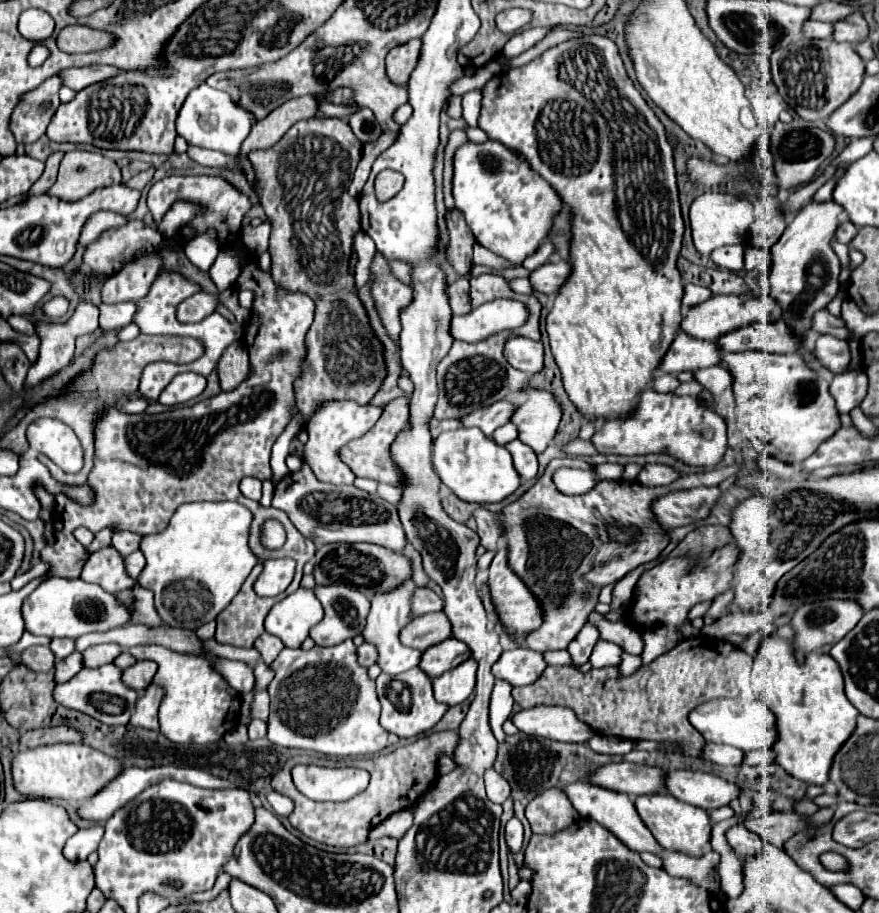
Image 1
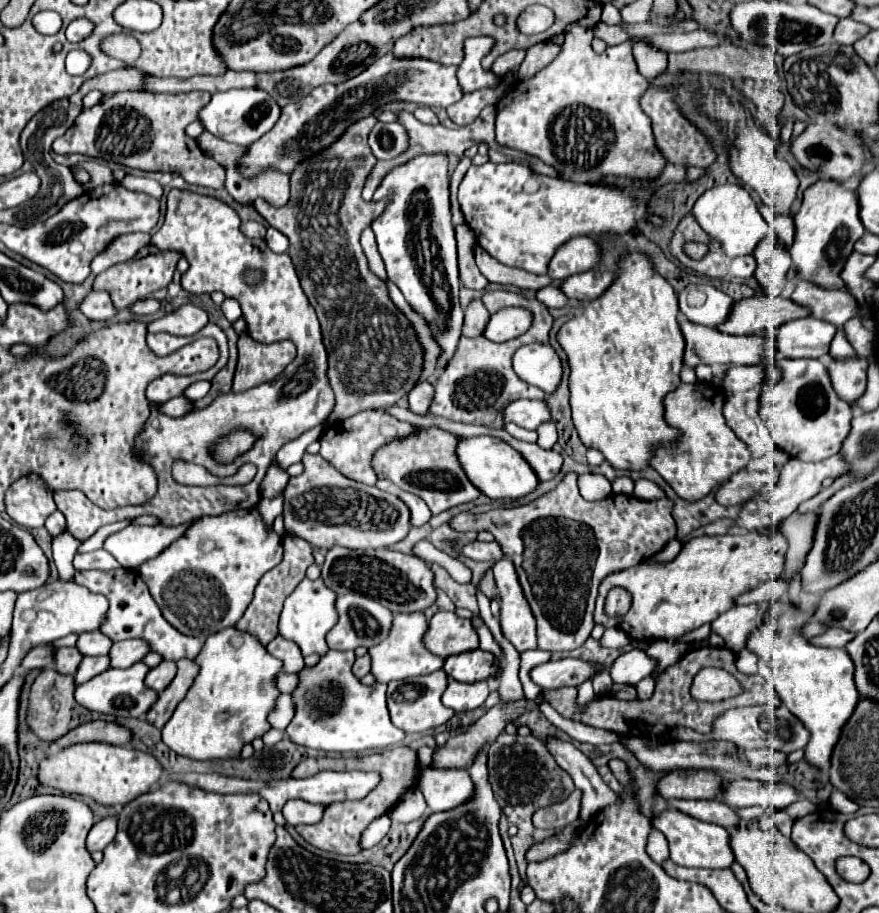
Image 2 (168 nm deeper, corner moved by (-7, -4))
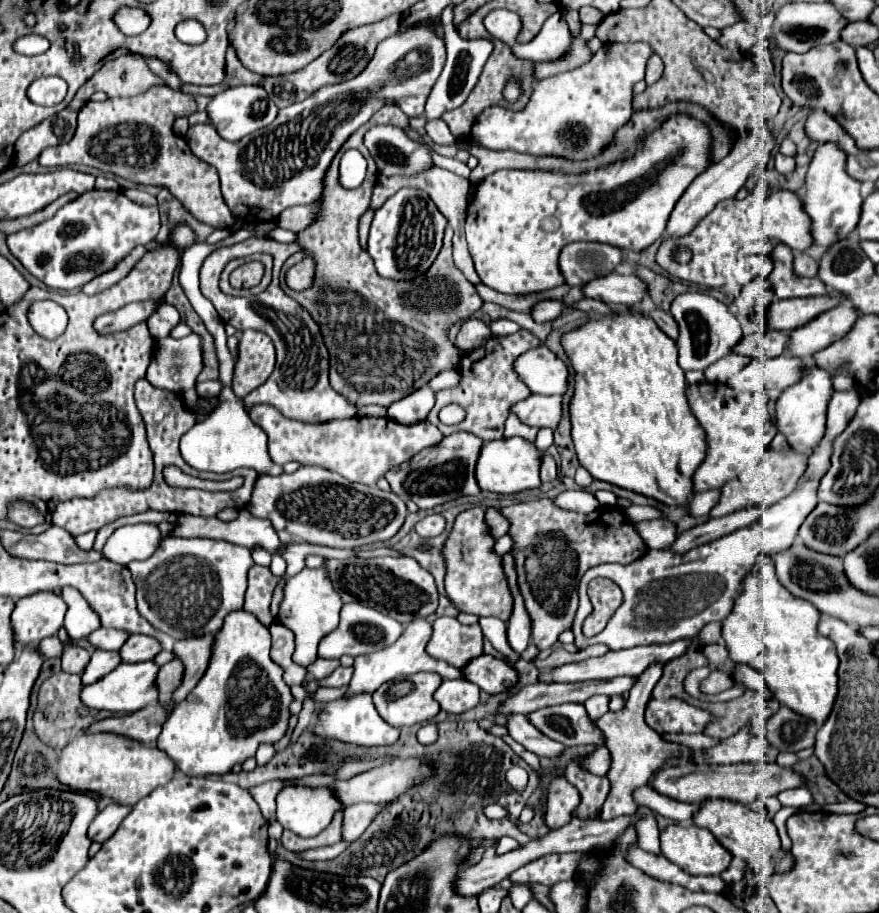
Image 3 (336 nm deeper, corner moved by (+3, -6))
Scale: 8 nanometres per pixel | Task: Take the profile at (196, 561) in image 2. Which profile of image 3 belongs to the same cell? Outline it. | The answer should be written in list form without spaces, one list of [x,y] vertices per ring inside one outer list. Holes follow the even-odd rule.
[[[165,536],[159,550],[143,560],[131,562],[127,568],[133,574],[137,586],[137,610],[145,616],[159,632],[181,640],[191,636],[215,634],[223,626],[229,612],[243,608],[243,596],[247,590],[247,572],[253,566],[251,552],[243,546],[235,546],[225,540],[203,540],[203,538],[173,538]]]

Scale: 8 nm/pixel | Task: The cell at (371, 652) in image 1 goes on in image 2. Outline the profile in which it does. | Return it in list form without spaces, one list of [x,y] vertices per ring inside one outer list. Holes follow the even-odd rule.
[[[365,654],[365,656],[361,656],[361,658],[355,660],[355,664],[353,664],[353,674],[355,674],[357,678],[363,678],[365,674],[369,674],[369,668],[371,668],[371,662],[369,662],[369,656]]]

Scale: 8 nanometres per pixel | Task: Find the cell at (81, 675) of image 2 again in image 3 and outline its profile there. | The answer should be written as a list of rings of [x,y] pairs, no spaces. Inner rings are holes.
[[[95,650],[91,654],[91,660],[87,664],[87,668],[81,674],[83,684],[93,684],[99,678],[103,678],[105,674],[109,674],[117,664],[119,664],[119,654],[117,652],[103,652],[103,650]]]

